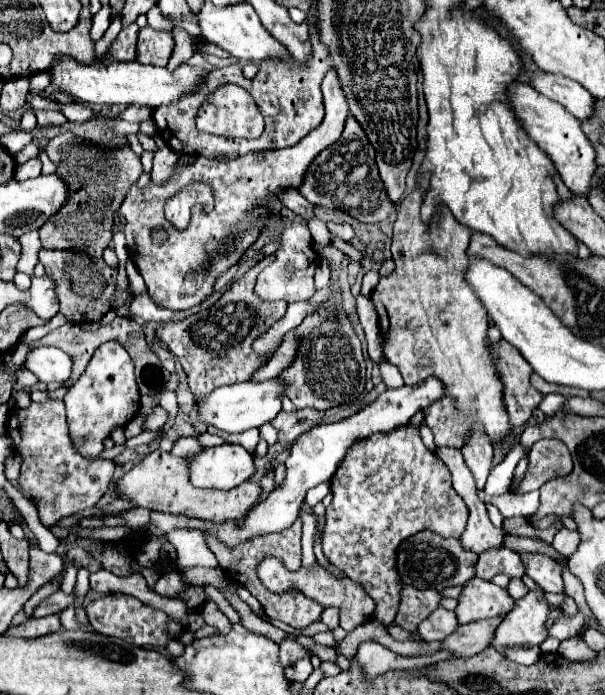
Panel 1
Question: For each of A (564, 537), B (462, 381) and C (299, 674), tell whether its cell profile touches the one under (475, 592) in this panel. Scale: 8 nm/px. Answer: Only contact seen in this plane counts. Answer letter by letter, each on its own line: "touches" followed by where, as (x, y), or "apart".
A: apart
B: apart
C: apart

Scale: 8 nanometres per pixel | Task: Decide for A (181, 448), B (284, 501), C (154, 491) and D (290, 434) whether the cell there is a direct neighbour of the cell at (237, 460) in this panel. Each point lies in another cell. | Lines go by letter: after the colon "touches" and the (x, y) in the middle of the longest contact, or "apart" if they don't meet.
A: touches (196, 454)
B: apart
C: touches (209, 487)
D: apart

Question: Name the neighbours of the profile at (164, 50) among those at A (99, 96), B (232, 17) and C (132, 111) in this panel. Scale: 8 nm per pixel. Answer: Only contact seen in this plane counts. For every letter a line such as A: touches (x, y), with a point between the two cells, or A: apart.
A: touches (150, 64)
B: apart
C: apart

